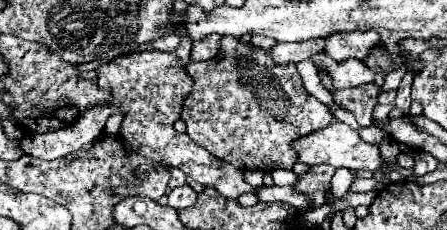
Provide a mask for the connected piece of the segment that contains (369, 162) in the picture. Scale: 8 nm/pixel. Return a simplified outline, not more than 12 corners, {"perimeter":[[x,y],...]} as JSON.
{"perimeter":[[341,121],[295,141],[299,161],[379,169],[379,147]]}

